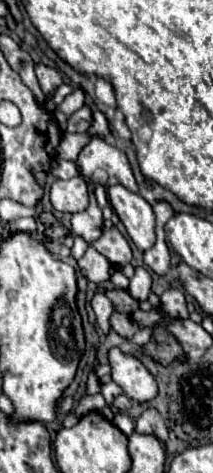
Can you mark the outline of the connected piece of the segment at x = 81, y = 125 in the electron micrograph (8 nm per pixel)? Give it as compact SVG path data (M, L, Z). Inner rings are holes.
M86 103L80 111L76 111L68 117L66 131L86 131L90 125L90 117L92 117L92 107L90 107L90 103Z

